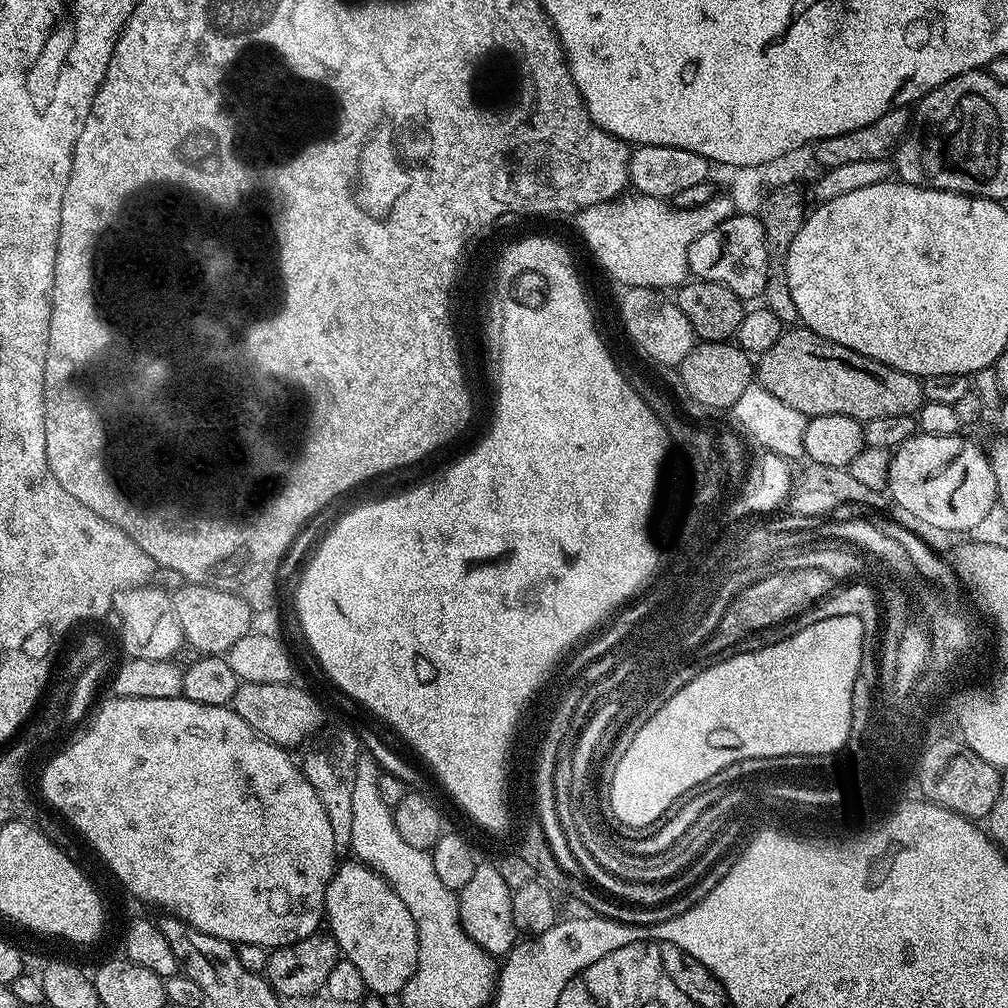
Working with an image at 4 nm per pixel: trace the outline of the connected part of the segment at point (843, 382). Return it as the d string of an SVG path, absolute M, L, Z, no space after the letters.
M803 326L783 332L755 361L754 376L778 402L786 402L806 418L846 414L861 422L874 418L915 416L925 403L924 386L917 377L830 342Z

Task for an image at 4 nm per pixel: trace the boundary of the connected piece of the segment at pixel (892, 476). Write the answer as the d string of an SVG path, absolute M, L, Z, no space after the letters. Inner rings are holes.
M917 434L891 453L886 489L891 503L940 532L968 532L993 515L994 472L985 451L962 437Z

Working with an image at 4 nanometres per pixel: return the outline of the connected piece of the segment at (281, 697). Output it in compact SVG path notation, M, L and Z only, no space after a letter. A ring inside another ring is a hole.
M241 682L238 690L234 690L234 698L230 705L233 712L238 714L238 718L242 718L242 722L246 722L246 726L250 726L257 734L263 736L265 740L269 740L272 744L277 744L285 750L293 750L299 746L303 740L308 740L320 728L324 716L320 713L320 704L307 692L304 688L299 688L296 682L287 684L279 684L278 682Z

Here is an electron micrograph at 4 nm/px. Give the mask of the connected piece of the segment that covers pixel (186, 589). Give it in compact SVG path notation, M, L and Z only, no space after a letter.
M185 582L182 590L172 593L174 614L178 614L178 626L182 626L184 644L194 647L206 656L227 654L238 638L253 631L254 609L242 598L210 586Z

